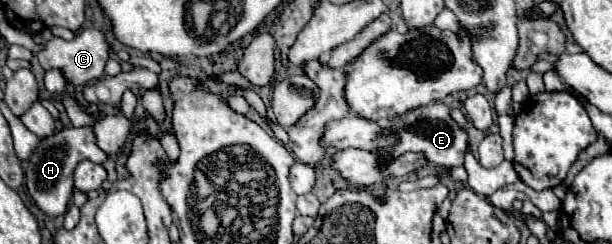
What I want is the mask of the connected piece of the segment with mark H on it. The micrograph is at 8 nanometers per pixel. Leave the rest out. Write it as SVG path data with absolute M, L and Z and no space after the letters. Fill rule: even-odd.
M62 127L60 131L50 137L44 137L38 143L38 149L34 149L34 153L24 165L24 173L28 193L46 215L56 217L66 213L68 201L74 191L74 169L84 159L90 159L94 163L104 163L108 159L108 155L96 145L96 137L90 127Z

